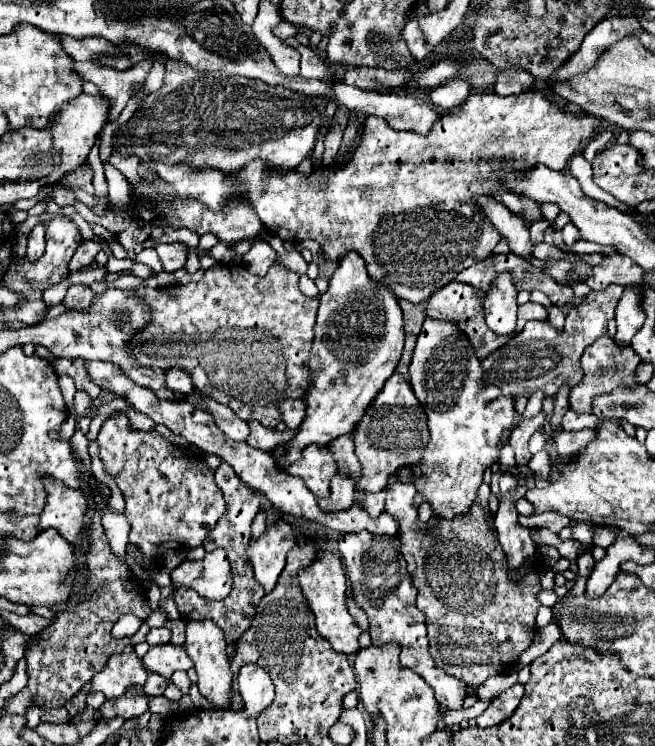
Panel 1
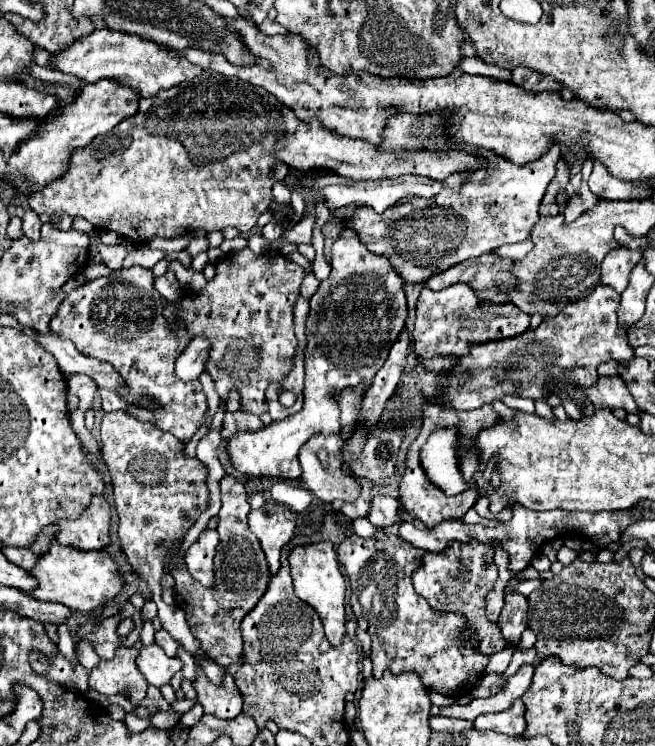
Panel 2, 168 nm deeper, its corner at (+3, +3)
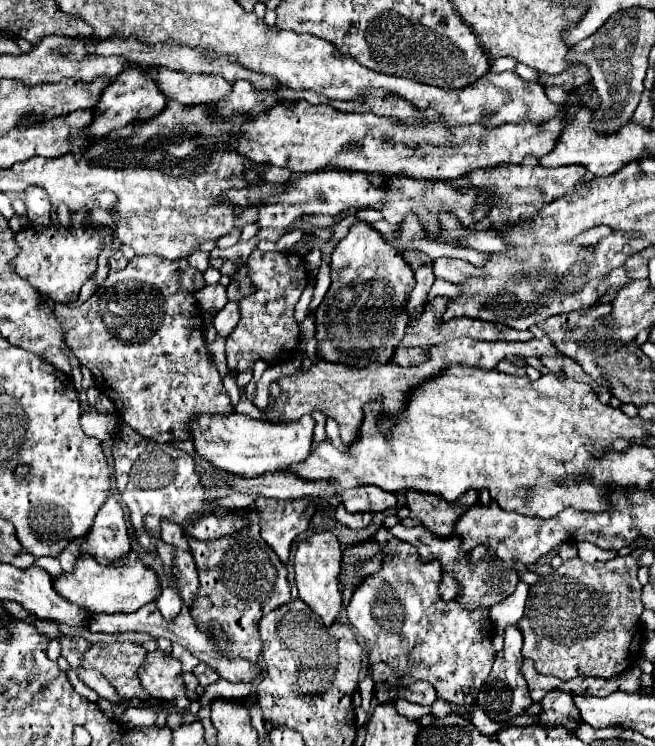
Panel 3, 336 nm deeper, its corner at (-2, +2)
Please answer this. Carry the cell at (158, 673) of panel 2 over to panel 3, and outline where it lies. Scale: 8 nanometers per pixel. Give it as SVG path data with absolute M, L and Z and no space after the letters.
M153 651L147 655L147 667L141 669L141 685L149 691L151 699L159 699L187 711L191 699L187 697L181 675L183 669L177 659L171 659L171 655L163 655L161 651Z

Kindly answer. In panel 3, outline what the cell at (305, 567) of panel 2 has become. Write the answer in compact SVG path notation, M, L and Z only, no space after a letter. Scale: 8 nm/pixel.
M321 531L299 541L293 555L293 567L299 599L305 601L305 605L311 607L311 611L315 611L323 619L325 627L331 627L331 623L337 619L341 611L341 589L337 579L341 571L341 545L337 537L331 531Z

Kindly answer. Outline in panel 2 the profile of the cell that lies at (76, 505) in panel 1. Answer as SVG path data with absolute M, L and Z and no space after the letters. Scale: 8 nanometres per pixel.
M96 496L90 502L90 508L80 514L80 518L68 520L60 518L56 522L56 538L62 544L76 546L80 550L102 550L108 544L108 526L110 526L110 506L104 496Z

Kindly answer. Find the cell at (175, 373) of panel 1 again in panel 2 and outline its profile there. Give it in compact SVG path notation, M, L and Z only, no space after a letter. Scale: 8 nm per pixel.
M194 338L186 350L176 358L176 368L174 374L182 380L182 382L192 382L192 378L200 378L200 374L204 372L204 362L208 358L206 348L200 342L208 342L204 338Z

